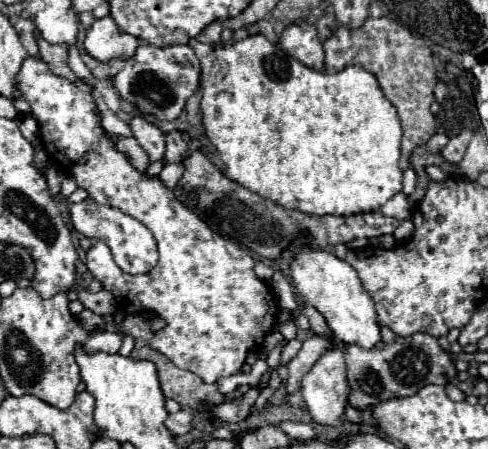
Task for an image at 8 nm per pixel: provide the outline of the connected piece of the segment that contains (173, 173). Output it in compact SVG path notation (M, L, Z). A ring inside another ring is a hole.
M170 163L170 165L164 165L162 173L160 173L160 179L170 187L174 189L180 181L180 177L184 175L184 163Z

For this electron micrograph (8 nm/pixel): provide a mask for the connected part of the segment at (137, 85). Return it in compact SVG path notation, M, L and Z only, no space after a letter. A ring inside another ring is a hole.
M144 43L136 49L134 57L126 59L124 69L114 75L114 85L126 101L138 107L140 113L154 115L160 121L172 121L182 113L186 99L200 85L200 61L188 45L156 47Z

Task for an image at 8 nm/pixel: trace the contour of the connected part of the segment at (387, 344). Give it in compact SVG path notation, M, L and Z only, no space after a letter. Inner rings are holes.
M384 325L380 329L382 329L382 339L372 349L346 345L344 357L346 357L348 385L350 385L348 401L352 407L362 411L368 405L374 405L392 397L416 395L422 387L430 383L448 385L452 379L456 379L458 371L454 367L454 361L450 353L438 345L436 337L428 333L414 333L404 339ZM390 363L392 363L392 373L390 373Z

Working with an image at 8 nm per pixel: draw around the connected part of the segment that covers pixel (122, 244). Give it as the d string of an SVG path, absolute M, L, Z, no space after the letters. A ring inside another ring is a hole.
M84 199L82 203L74 203L70 207L70 219L72 219L72 227L80 235L106 243L112 251L112 257L114 257L116 265L124 273L128 273L128 275L148 273L158 263L156 239L154 239L152 231L148 227L144 227L144 223L140 223L138 219L132 219L130 215L126 215L126 213L114 209L114 207L98 205L92 199Z

